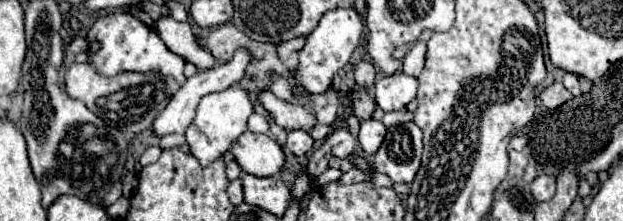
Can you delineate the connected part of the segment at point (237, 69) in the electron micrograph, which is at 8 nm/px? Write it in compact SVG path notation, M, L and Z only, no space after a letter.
M240 48L240 50L236 50L234 58L232 58L228 64L216 64L216 66L210 68L210 70L200 70L200 72L196 72L194 76L190 76L190 78L186 80L186 84L170 98L170 102L166 104L166 108L158 114L158 118L156 118L154 126L152 126L152 134L158 136L158 138L162 138L162 136L166 136L166 134L172 134L172 132L184 134L186 128L192 124L192 118L194 118L194 114L196 114L196 106L198 106L200 98L202 98L204 94L222 92L222 90L230 88L232 84L240 82L240 78L242 78L244 72L246 72L248 62L250 62L250 54Z

